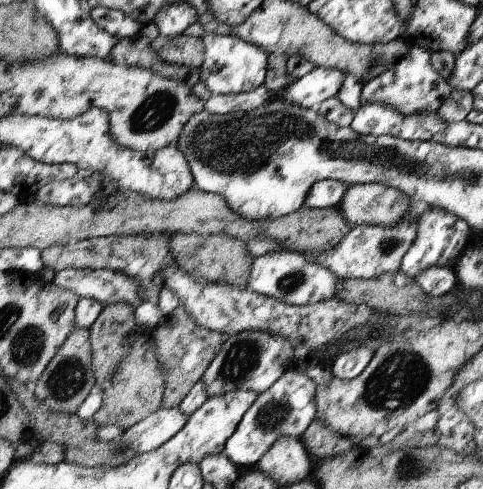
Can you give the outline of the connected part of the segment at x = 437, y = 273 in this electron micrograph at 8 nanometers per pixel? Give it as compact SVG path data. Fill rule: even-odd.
M437 266L426 268L424 272L420 272L414 282L420 284L420 288L424 290L427 298L432 296L439 300L443 295L449 294L459 287L453 268L438 268Z

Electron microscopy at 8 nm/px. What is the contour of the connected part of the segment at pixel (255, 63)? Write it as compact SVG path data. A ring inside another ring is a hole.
M206 33L204 64L200 69L200 81L206 84L211 94L238 94L252 92L265 83L268 53L258 45L250 44L231 35Z

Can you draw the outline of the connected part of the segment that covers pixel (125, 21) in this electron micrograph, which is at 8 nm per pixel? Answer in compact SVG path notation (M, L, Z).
M96 6L89 12L90 18L100 28L103 28L115 36L117 40L122 40L126 36L134 36L140 33L142 24L134 20L130 15L124 12L110 10L104 6Z

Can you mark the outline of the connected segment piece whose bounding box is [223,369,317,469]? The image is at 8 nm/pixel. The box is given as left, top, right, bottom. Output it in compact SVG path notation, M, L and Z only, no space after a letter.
M294 369L286 371L268 390L258 393L254 404L244 413L234 434L224 444L223 452L241 469L256 468L260 459L280 436L301 438L317 416L314 394L317 384Z

